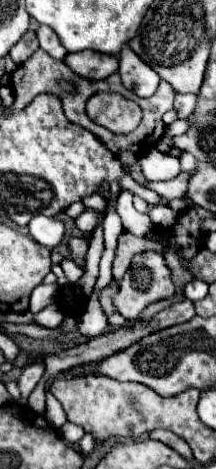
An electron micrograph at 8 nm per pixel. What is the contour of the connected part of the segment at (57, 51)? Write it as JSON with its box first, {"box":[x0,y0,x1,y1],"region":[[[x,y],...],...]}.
{"box":[37,25,67,61],"region":[[[41,25],[41,27],[37,29],[37,37],[39,37],[39,45],[41,45],[53,59],[59,59],[59,61],[65,59],[67,49],[61,45],[61,41],[57,39],[57,33],[55,33],[51,27]]]}

